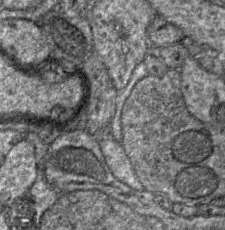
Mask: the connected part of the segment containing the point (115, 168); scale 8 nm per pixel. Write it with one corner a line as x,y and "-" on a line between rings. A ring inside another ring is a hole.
109,125
106,131
102,131
99,137
95,138
113,176
137,191
144,191
145,188
138,180
122,144
115,141
109,134

